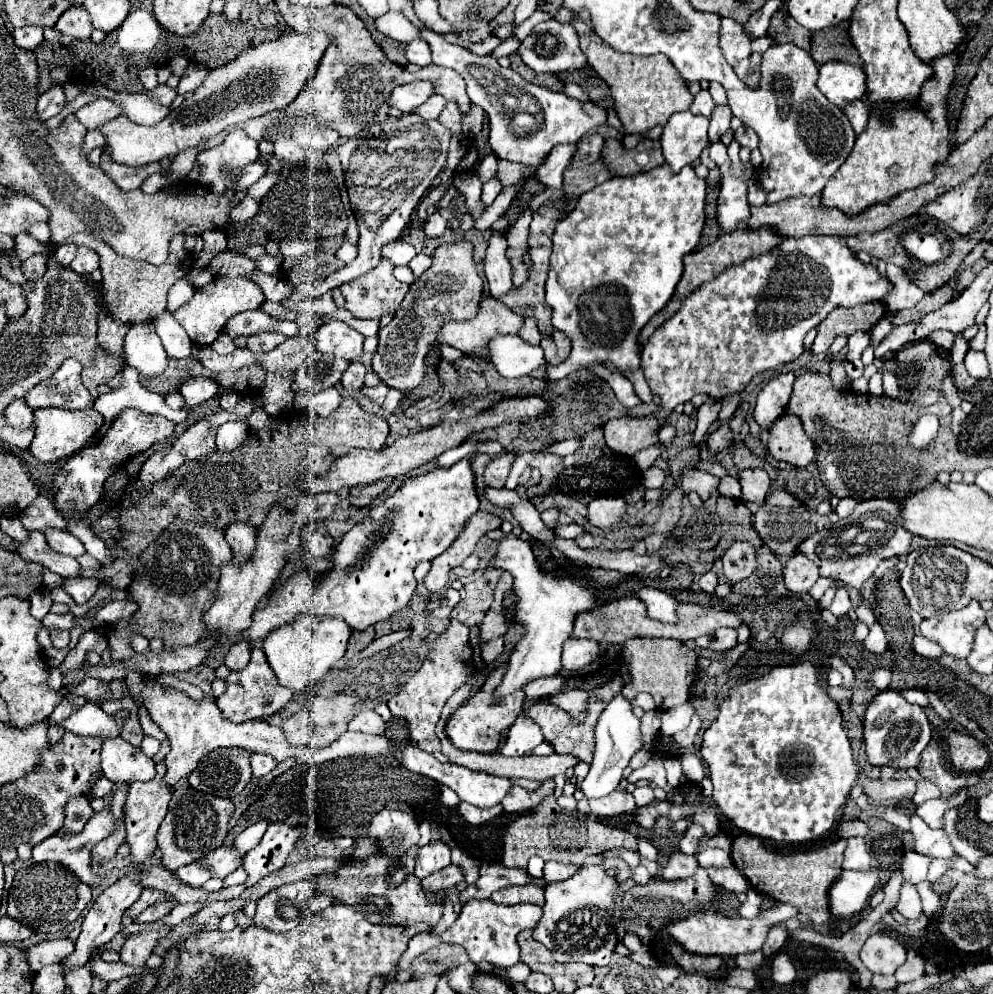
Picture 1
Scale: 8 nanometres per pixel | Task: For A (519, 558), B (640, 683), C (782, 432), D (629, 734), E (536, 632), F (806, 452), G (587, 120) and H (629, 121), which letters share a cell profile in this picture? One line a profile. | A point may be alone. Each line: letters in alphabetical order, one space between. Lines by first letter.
A E
B
C F
D
G
H

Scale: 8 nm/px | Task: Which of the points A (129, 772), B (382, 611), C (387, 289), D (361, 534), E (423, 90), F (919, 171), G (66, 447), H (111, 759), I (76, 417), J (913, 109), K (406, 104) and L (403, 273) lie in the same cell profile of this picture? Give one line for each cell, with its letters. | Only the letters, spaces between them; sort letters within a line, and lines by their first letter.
A H
B D
C
E K
F J
G I
L

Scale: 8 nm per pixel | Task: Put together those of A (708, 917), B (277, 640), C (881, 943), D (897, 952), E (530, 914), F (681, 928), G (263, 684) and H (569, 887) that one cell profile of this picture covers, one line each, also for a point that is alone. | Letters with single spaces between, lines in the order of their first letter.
A F
B
C D
E
G
H

